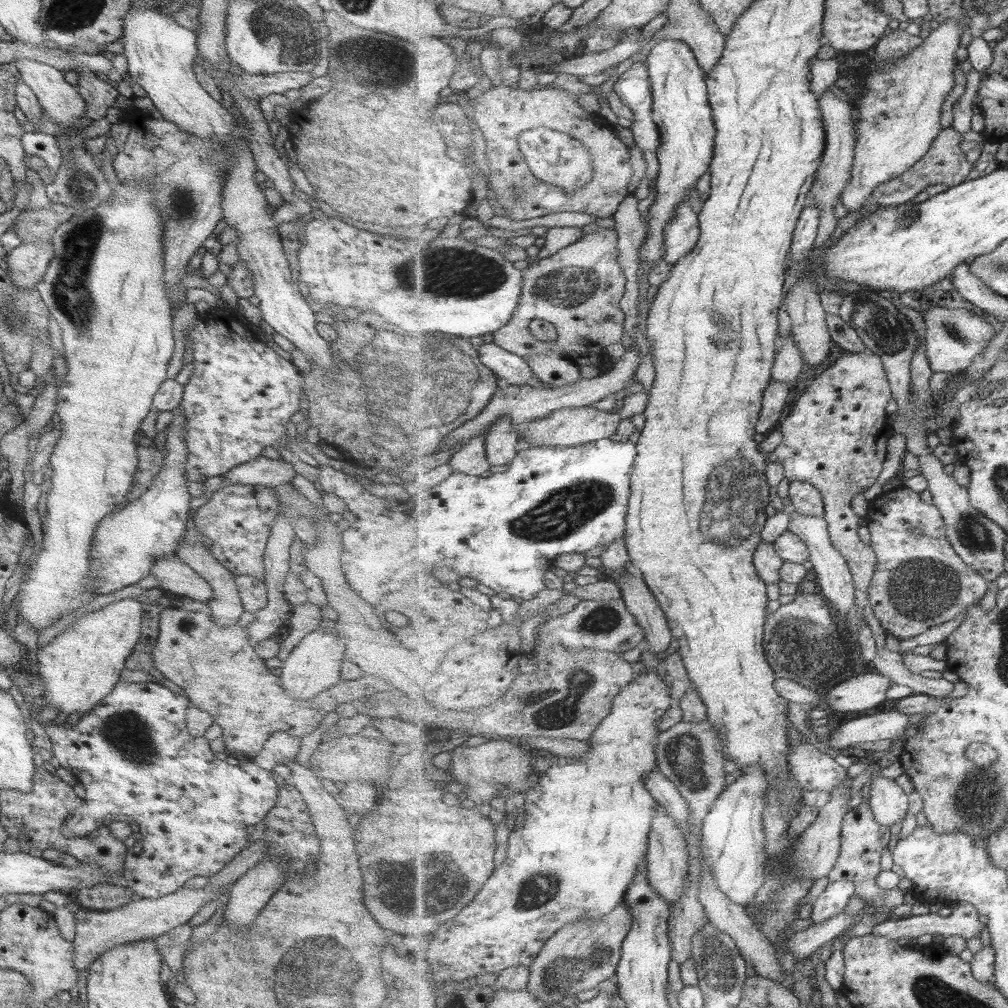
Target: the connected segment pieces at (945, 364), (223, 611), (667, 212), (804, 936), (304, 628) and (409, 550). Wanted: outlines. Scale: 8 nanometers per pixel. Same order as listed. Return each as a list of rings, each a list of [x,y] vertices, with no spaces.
[[[933,308],[927,314],[924,313],[926,333],[926,353],[935,373],[951,373],[963,375],[974,363],[974,358],[987,348],[990,340],[995,336],[995,328],[984,316],[977,316],[971,310],[957,308]]]
[[[203,546],[177,547],[176,556],[211,587],[211,600],[206,603],[211,612],[211,621],[219,627],[237,625],[243,610],[234,577],[227,568],[217,563]]]
[[[662,40],[654,45],[645,58],[653,89],[653,120],[659,128],[661,146],[657,148],[660,160],[656,179],[656,196],[648,210],[648,236],[642,245],[641,261],[646,275],[664,259],[665,227],[675,218],[678,206],[686,200],[687,192],[710,173],[718,129],[708,98],[704,68],[699,64],[694,50],[680,40]]]
[[[842,912],[825,922],[811,924],[808,929],[793,933],[786,946],[798,958],[809,958],[815,950],[819,950],[835,936],[839,936],[839,932],[851,926],[854,917],[848,912]]]
[[[305,602],[305,605],[297,605],[290,610],[288,618],[287,637],[279,645],[279,650],[275,656],[280,662],[285,660],[289,652],[295,648],[299,642],[310,631],[315,631],[322,621],[320,610],[317,609],[316,602]]]
[[[609,438],[575,447],[531,447],[520,450],[516,458],[506,464],[508,467],[506,471],[492,474],[489,477],[471,476],[454,470],[447,480],[433,488],[422,490],[402,490],[399,488],[399,508],[385,510],[383,514],[377,514],[377,516],[365,518],[365,520],[356,518],[348,528],[340,532],[346,540],[342,543],[342,551],[340,552],[340,571],[343,573],[343,580],[365,603],[377,604],[379,594],[395,592],[395,590],[403,588],[403,584],[407,580],[415,578],[415,574],[421,574],[421,578],[423,578],[423,574],[433,572],[433,568],[437,568],[439,564],[447,564],[451,570],[455,570],[454,578],[475,578],[494,592],[507,593],[518,601],[537,598],[538,594],[547,588],[545,573],[549,570],[549,566],[553,564],[556,556],[574,552],[584,553],[599,545],[613,544],[617,538],[624,536],[628,503],[632,493],[630,485],[633,475],[632,470],[635,459],[638,457],[637,453],[636,444],[633,444],[633,442],[615,442],[609,440]]]

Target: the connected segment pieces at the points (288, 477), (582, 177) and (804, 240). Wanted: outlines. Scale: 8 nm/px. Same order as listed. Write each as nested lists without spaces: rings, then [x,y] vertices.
[[[259,455],[227,470],[221,475],[221,478],[225,478],[229,485],[264,486],[273,489],[274,486],[280,486],[281,483],[291,482],[294,474],[291,465],[282,459],[274,460]]]
[[[535,128],[522,134],[519,139],[527,165],[539,180],[563,189],[565,193],[575,193],[589,185],[595,175],[593,158],[589,148],[585,148],[579,140],[565,132],[557,132],[551,128]]]
[[[809,203],[800,216],[794,232],[794,244],[790,251],[793,261],[806,261],[811,246],[817,243],[817,235],[821,222],[821,207],[817,203]]]

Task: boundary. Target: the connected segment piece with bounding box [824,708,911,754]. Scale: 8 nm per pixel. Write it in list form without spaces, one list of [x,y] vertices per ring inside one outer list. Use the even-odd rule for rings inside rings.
[[[893,708],[849,720],[831,731],[824,740],[829,742],[828,745],[834,751],[852,754],[852,748],[857,744],[899,739],[904,736],[905,729],[909,726],[909,715]]]

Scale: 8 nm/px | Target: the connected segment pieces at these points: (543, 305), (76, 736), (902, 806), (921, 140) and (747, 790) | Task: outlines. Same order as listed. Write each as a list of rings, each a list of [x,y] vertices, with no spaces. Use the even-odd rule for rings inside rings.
[[[601,228],[586,235],[557,254],[522,269],[523,292],[519,306],[510,323],[492,334],[495,344],[522,357],[562,354],[581,369],[599,367],[602,358],[607,357],[605,348],[623,342],[626,313],[621,300],[628,278],[618,260],[618,232],[615,228]],[[538,318],[557,327],[558,337],[554,341],[539,340],[531,332],[530,324]]]
[[[155,680],[142,683],[128,683],[117,681],[111,692],[104,696],[91,710],[88,710],[80,717],[79,722],[75,726],[68,726],[66,722],[63,725],[57,726],[54,722],[45,722],[46,725],[41,726],[41,730],[47,734],[50,747],[52,748],[52,756],[57,759],[57,762],[65,770],[76,778],[77,782],[81,783],[85,790],[85,796],[82,799],[83,804],[77,807],[66,819],[61,822],[59,836],[65,839],[78,840],[84,834],[94,831],[102,824],[106,816],[113,814],[125,814],[129,816],[133,822],[136,822],[143,834],[142,838],[134,841],[133,845],[126,849],[123,863],[124,886],[131,892],[135,893],[139,899],[155,899],[160,896],[165,896],[175,892],[178,888],[183,887],[183,883],[195,876],[211,877],[227,864],[241,849],[247,846],[246,826],[253,826],[264,821],[264,816],[276,805],[278,797],[278,788],[273,780],[273,772],[259,768],[251,760],[245,761],[243,764],[229,765],[223,759],[217,760],[213,758],[213,752],[210,750],[209,742],[203,737],[191,737],[185,729],[185,711],[188,707],[188,700],[183,693],[177,694],[169,690]]]
[[[876,777],[871,782],[871,795],[867,800],[873,809],[877,822],[893,826],[903,822],[909,810],[909,796],[895,779]]]
[[[964,12],[962,22],[948,20],[939,23],[939,26],[925,34],[924,43],[916,48],[909,56],[900,58],[898,62],[890,62],[875,56],[870,60],[873,63],[865,78],[865,90],[861,90],[861,97],[854,102],[855,108],[855,166],[851,172],[851,180],[845,186],[840,200],[847,211],[861,210],[867,200],[881,184],[895,180],[913,168],[931,150],[931,144],[941,134],[948,117],[944,106],[946,96],[954,90],[954,68],[959,66],[955,57],[955,50],[961,48],[961,34],[969,28],[970,16]]]
[[[761,765],[745,767],[740,777],[719,795],[702,826],[702,852],[720,889],[735,904],[753,904],[761,887],[766,883],[765,871],[768,863],[766,851],[767,835],[764,814],[768,807],[766,792],[768,780]]]

